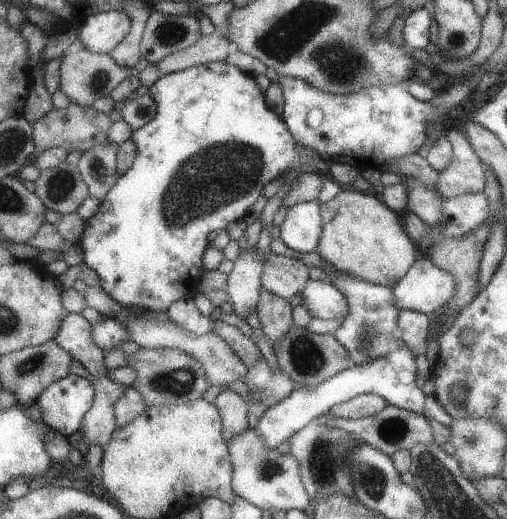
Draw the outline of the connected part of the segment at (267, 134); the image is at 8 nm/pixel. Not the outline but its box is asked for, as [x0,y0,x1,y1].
[80,61,331,311]

